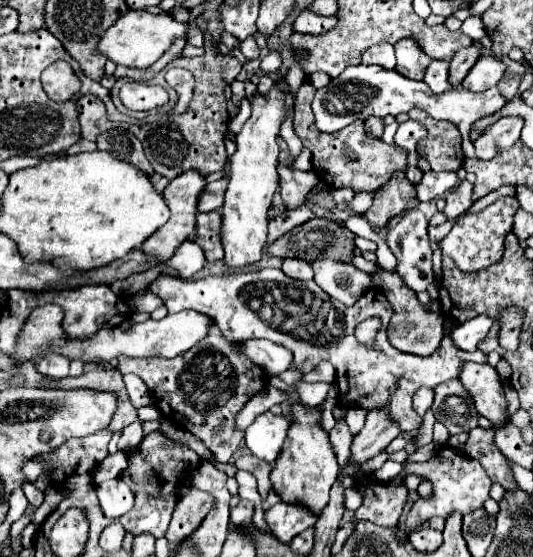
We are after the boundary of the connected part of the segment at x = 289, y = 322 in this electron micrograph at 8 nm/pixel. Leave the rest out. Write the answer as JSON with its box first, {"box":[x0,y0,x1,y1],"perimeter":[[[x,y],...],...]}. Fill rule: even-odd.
{"box":[149,269,487,433],"perimeter":[[[263,269],[257,273],[205,277],[199,281],[159,277],[149,285],[149,291],[157,293],[165,301],[169,313],[193,309],[207,315],[219,325],[221,333],[229,341],[269,339],[291,349],[295,357],[293,369],[301,373],[315,369],[315,365],[321,361],[331,361],[337,369],[335,381],[341,393],[339,401],[345,407],[365,407],[371,411],[391,401],[391,415],[407,433],[423,425],[423,417],[411,409],[411,397],[419,387],[435,389],[439,383],[457,379],[459,367],[463,367],[467,361],[487,363],[487,355],[483,351],[465,353],[451,343],[451,337],[445,337],[439,351],[427,357],[401,353],[391,347],[385,330],[393,309],[379,289],[369,289],[355,305],[345,307],[343,303],[325,295],[315,281],[295,281],[281,269]],[[367,317],[381,319],[382,327],[375,337],[375,347],[367,347],[355,337],[355,327]]]}

